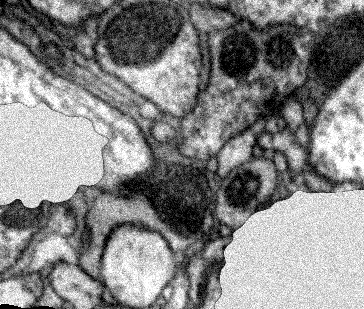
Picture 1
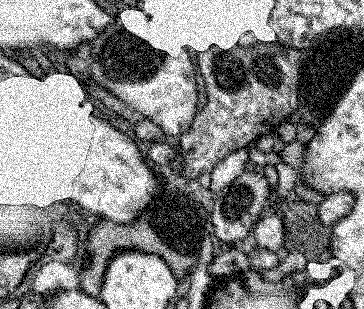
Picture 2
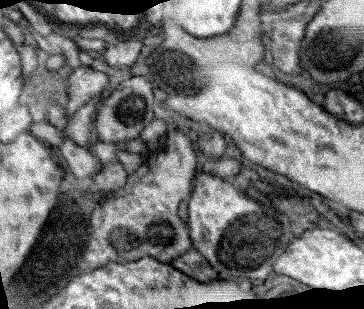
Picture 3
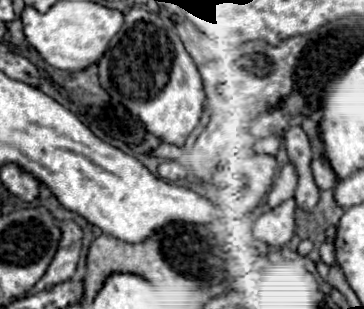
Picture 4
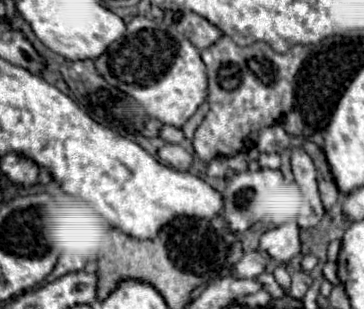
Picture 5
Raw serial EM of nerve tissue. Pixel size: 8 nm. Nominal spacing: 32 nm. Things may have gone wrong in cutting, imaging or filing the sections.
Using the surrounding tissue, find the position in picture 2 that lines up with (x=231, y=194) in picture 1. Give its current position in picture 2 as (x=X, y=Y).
(x=224, y=212)

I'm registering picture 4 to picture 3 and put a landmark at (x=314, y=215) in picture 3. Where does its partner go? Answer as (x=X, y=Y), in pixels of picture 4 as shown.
(x=70, y=84)

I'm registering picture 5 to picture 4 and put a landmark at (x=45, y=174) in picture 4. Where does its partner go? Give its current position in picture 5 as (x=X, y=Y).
(x=45, y=163)

